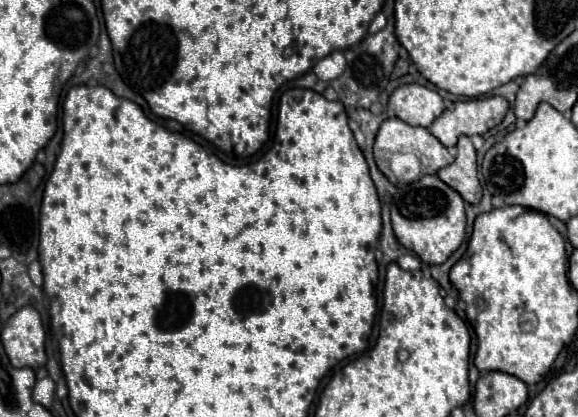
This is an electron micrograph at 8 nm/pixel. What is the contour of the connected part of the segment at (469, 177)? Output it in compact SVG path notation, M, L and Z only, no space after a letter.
M461 136L457 142L457 156L451 166L445 166L437 172L437 176L453 186L461 194L461 198L469 204L479 204L481 200L481 184L477 180L477 162L475 148L467 136Z

